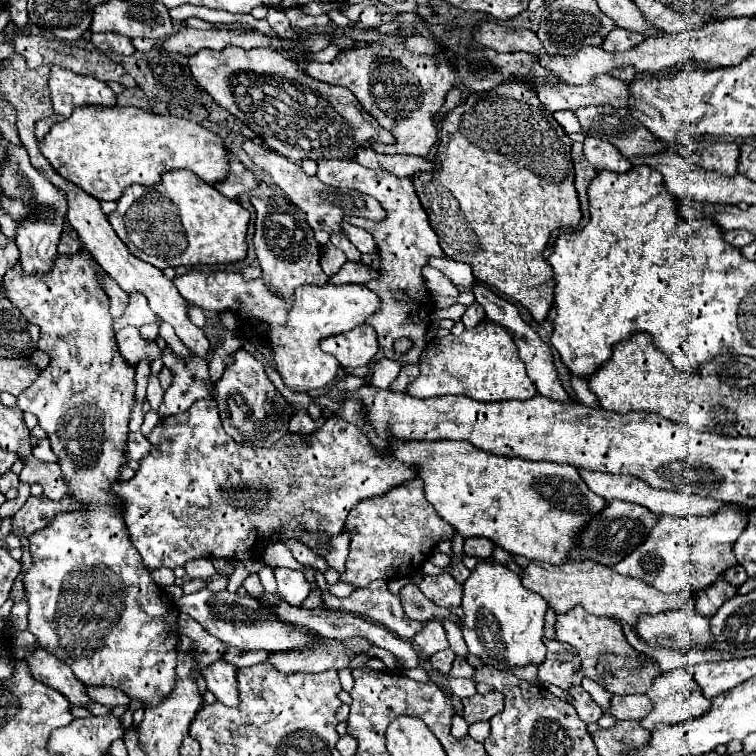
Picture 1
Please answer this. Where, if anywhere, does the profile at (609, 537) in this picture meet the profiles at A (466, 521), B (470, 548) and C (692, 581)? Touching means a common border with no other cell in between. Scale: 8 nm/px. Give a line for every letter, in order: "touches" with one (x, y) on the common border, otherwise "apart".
A: touches (581, 528)
B: apart
C: touches (640, 545)

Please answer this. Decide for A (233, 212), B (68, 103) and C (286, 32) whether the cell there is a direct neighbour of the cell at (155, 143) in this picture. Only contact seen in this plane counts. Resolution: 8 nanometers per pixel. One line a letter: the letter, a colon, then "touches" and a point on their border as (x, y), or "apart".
A: touches (164, 173)
B: touches (90, 104)
C: apart

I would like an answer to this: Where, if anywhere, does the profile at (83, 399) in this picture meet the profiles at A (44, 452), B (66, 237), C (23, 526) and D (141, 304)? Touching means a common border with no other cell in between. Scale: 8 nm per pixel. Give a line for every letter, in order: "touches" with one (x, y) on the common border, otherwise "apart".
A: touches (51, 450)
B: touches (68, 254)
C: touches (59, 511)
D: touches (113, 326)

